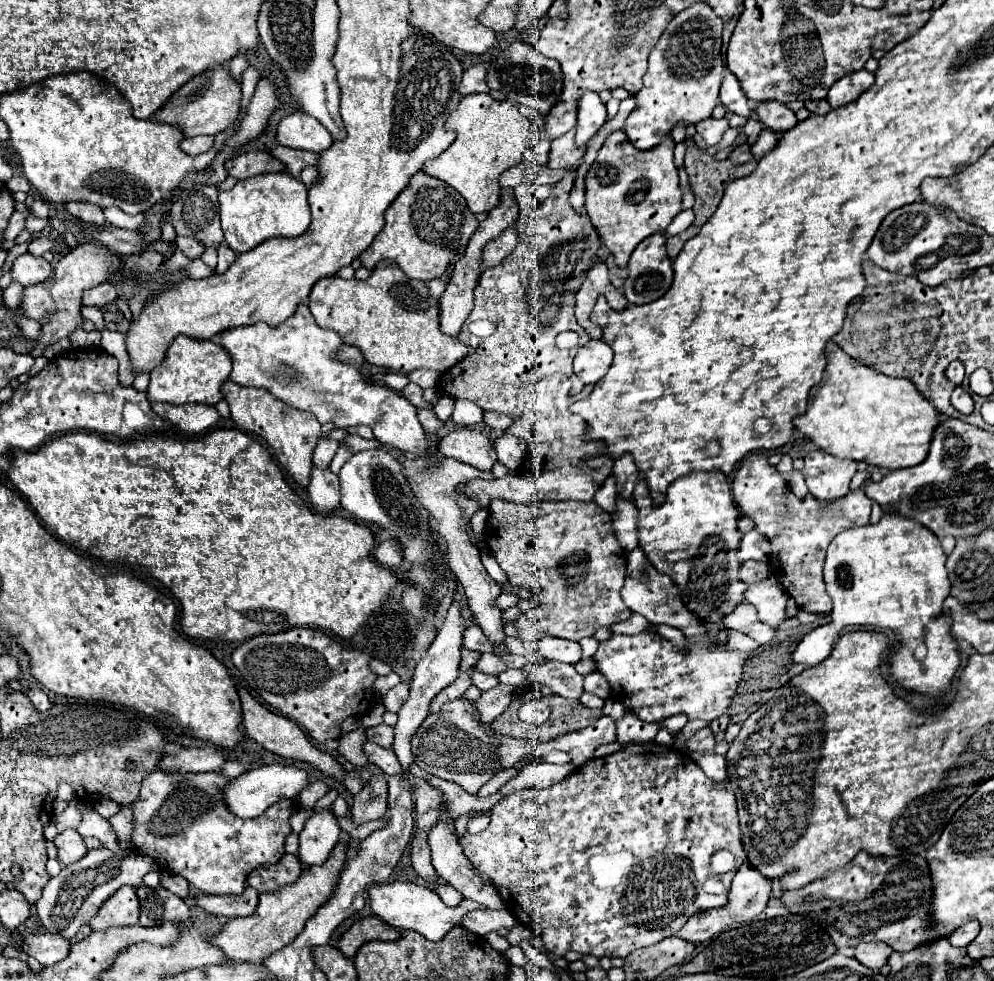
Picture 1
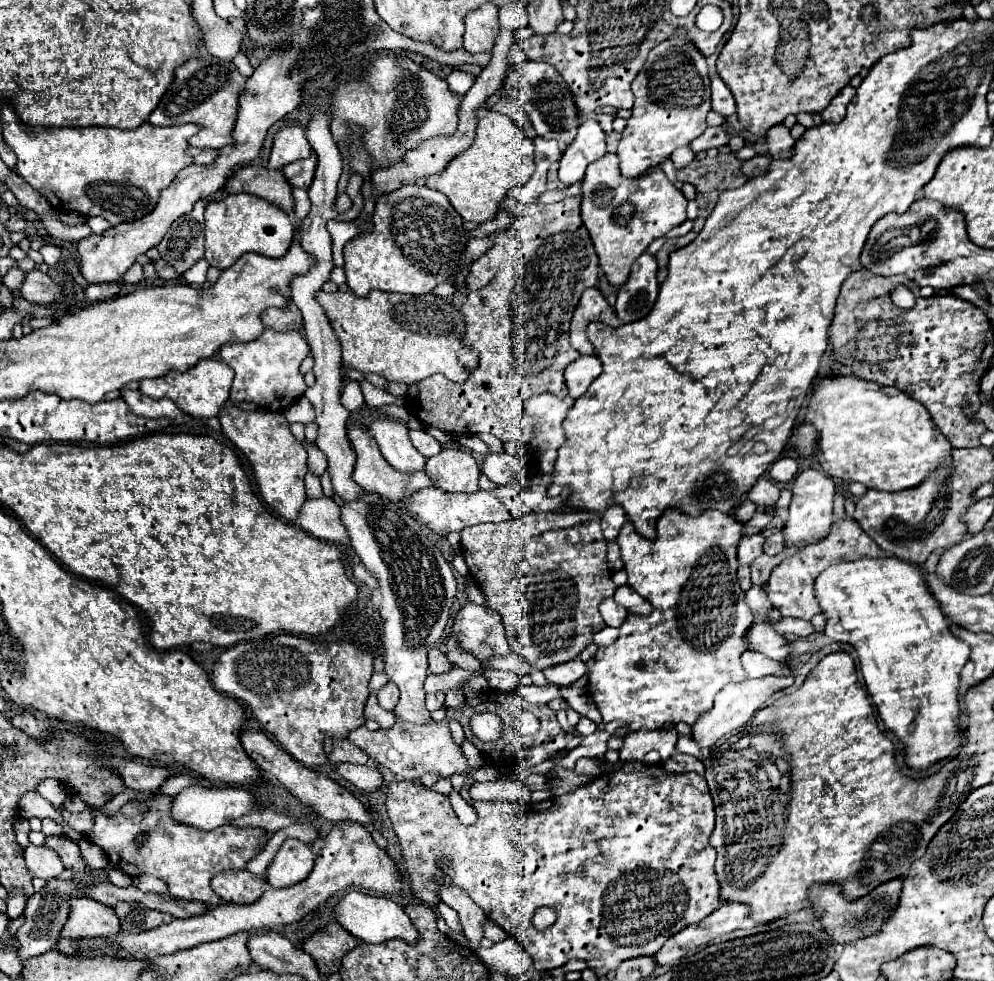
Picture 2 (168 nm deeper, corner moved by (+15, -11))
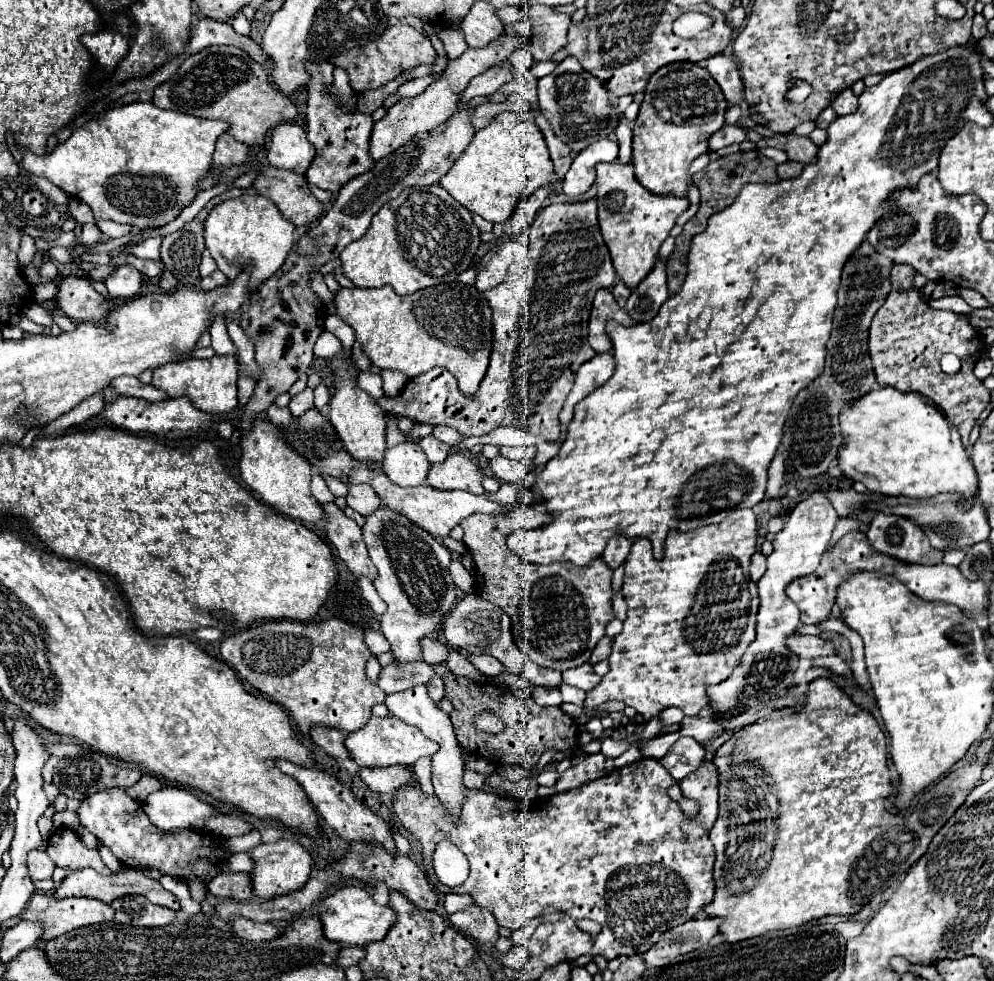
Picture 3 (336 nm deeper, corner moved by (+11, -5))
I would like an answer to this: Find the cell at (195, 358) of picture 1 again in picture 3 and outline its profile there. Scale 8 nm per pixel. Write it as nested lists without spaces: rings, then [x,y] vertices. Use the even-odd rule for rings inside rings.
[[[212,356],[212,358],[186,358],[180,362],[170,362],[154,370],[152,386],[164,390],[168,398],[188,396],[194,406],[208,414],[226,414],[238,406],[236,392],[238,362],[234,356]]]

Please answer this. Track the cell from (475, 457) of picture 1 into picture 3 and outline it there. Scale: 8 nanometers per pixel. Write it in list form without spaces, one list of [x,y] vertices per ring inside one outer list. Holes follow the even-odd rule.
[[[452,452],[444,462],[430,468],[426,484],[436,490],[466,490],[470,494],[484,494],[482,478],[484,474],[472,460],[460,452]]]

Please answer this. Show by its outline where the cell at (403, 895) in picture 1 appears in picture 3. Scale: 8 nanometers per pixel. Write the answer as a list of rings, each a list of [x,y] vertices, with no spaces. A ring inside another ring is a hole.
[[[346,886],[346,888],[338,888],[334,894],[322,900],[320,920],[322,920],[324,938],[338,942],[342,946],[366,946],[370,942],[382,940],[388,934],[388,930],[396,920],[396,914],[388,906],[378,906],[372,900],[370,892],[366,892],[364,888]]]

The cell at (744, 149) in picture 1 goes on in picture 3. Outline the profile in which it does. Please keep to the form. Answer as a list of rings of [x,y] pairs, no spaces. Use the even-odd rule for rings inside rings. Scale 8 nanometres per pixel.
[[[784,162],[778,166],[778,176],[782,180],[790,180],[790,178],[796,178],[802,170],[804,170],[804,164],[800,162]]]

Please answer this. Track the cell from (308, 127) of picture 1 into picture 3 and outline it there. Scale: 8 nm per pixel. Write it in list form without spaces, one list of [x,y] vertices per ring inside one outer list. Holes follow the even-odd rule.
[[[278,124],[272,132],[272,144],[268,150],[268,162],[276,168],[284,168],[296,174],[306,174],[312,158],[316,156],[314,146],[306,140],[306,132],[298,124]]]

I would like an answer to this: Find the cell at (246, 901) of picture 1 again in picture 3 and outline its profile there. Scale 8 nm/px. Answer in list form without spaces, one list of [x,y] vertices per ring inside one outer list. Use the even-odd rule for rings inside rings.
[[[92,868],[70,870],[70,872],[66,874],[66,878],[62,880],[62,884],[56,888],[54,898],[86,896],[86,898],[96,898],[96,900],[102,900],[102,902],[110,904],[114,898],[120,898],[120,896],[124,896],[124,894],[142,894],[142,896],[146,896],[152,904],[160,904],[160,906],[178,910],[178,898],[176,898],[172,892],[164,890],[160,882],[146,878],[144,872],[142,872],[142,870],[136,870],[136,868],[124,868],[122,874],[112,874],[112,876],[102,876],[102,874],[98,874],[96,870],[92,870]]]

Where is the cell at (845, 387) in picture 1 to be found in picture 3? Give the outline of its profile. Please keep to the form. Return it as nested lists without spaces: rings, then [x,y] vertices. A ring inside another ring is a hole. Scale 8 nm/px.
[[[882,386],[856,400],[854,404],[844,406],[840,414],[840,428],[844,436],[844,448],[840,448],[838,466],[842,468],[846,478],[866,484],[870,492],[880,496],[908,496],[914,500],[924,500],[950,492],[956,496],[954,502],[960,504],[964,510],[972,506],[978,494],[974,464],[960,442],[956,426],[934,406],[930,398],[924,398],[916,392],[904,394],[892,386]]]

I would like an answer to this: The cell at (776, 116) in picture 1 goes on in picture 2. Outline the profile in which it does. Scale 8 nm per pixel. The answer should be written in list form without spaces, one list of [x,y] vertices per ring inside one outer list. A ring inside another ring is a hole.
[[[776,124],[768,130],[766,136],[766,146],[772,158],[788,158],[794,146],[794,138],[790,136],[790,130],[784,124]]]

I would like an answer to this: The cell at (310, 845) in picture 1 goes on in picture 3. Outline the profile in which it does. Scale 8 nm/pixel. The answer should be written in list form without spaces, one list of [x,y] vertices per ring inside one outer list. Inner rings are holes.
[[[278,840],[272,844],[260,844],[252,850],[248,850],[248,854],[250,854],[250,860],[254,862],[254,868],[250,872],[254,896],[260,898],[262,902],[270,900],[272,896],[284,896],[284,894],[296,892],[310,878],[312,858],[310,858],[310,852],[306,848],[302,848],[298,842]]]

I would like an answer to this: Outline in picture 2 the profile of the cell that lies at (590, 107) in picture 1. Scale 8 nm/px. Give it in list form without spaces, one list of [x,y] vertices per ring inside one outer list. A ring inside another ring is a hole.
[[[586,120],[580,124],[574,142],[566,148],[560,158],[558,178],[570,186],[584,178],[584,170],[592,160],[598,160],[606,152],[604,132],[596,120]]]

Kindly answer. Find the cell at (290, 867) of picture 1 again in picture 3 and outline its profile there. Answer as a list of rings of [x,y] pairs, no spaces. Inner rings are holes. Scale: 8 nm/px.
[[[218,874],[208,882],[208,892],[216,898],[234,898],[246,902],[252,898],[252,884],[250,874]]]

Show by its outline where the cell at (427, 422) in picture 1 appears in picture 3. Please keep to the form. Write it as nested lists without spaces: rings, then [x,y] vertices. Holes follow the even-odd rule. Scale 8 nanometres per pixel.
[[[426,436],[420,440],[420,448],[424,450],[424,454],[428,456],[428,460],[432,464],[438,464],[438,462],[444,462],[448,458],[448,454],[452,452],[452,448],[440,440],[436,440],[434,436]]]

